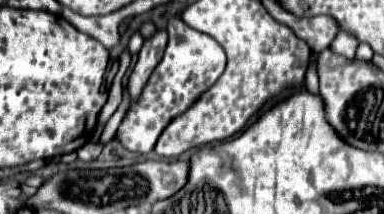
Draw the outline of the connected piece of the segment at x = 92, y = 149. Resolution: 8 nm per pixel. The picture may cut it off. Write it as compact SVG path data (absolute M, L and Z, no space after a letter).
M86 143L77 150L78 159L85 162L93 161L100 155L104 146L102 143Z

